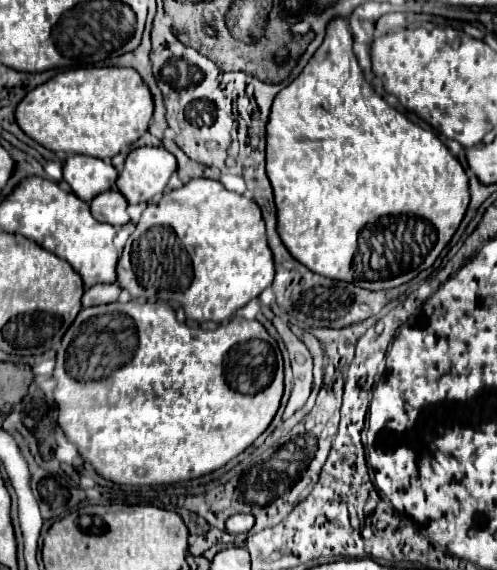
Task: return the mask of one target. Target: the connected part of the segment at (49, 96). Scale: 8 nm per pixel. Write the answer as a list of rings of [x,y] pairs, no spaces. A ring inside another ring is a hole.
[[[87,66],[62,71],[32,89],[16,109],[16,121],[28,137],[52,151],[98,159],[114,157],[138,141],[150,127],[154,101],[140,73],[130,67]]]

